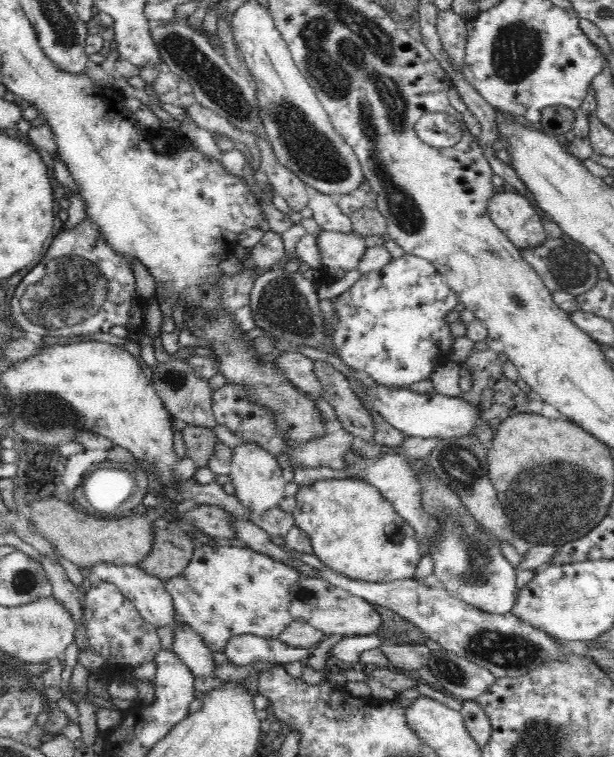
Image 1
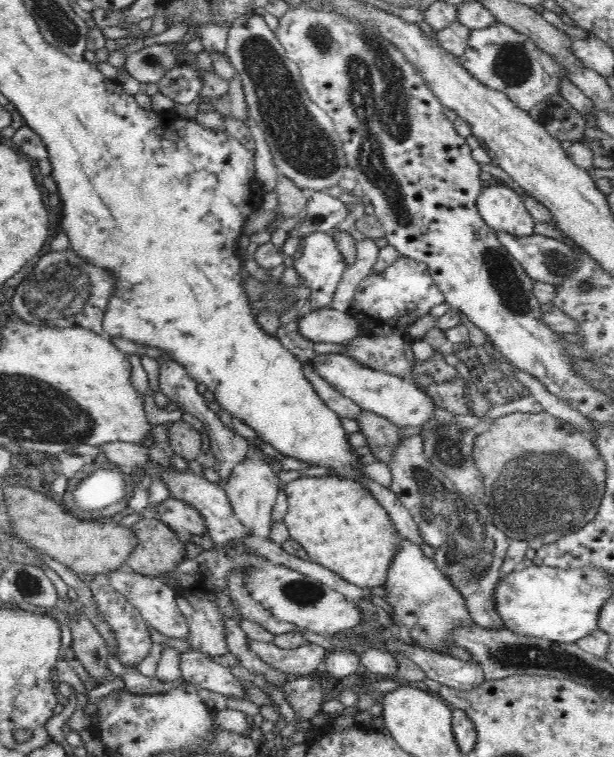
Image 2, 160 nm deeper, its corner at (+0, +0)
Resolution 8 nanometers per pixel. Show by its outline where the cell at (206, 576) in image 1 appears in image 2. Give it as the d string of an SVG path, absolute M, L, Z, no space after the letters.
M223 544L218 547L209 547L197 554L194 558L182 560L177 568L172 572L174 580L172 580L172 589L176 596L182 596L194 607L194 614L189 621L188 638L186 641L192 645L192 649L204 654L212 656L222 656L228 654L228 643L226 643L225 626L223 620L228 617L238 617L238 625L242 627L244 633L249 638L249 641L273 643L275 634L266 630L264 626L241 618L231 605L231 598L227 589L227 578L229 574L236 569L243 574L247 571L248 567L260 568L263 565L263 560L260 560L259 555L254 556L253 553L238 554L234 558L230 558L223 550Z

